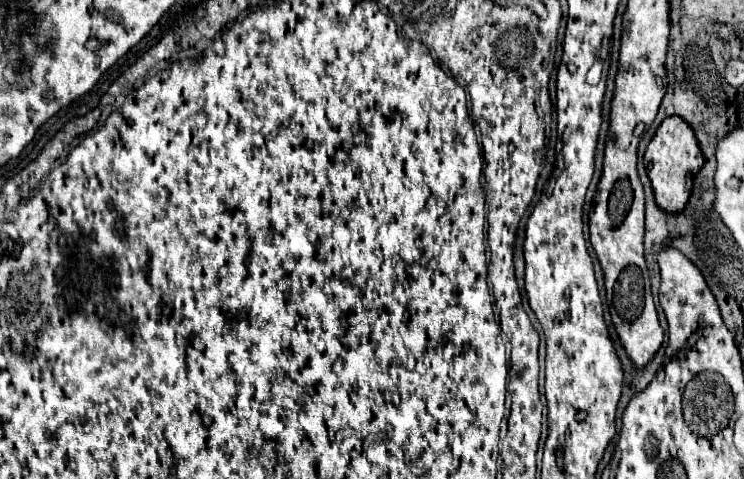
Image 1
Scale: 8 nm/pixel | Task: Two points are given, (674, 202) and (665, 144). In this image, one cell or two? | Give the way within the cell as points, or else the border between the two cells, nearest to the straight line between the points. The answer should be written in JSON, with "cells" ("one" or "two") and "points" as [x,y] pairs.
{"cells":"one","points":[[675,171]]}

